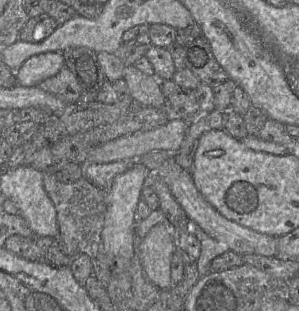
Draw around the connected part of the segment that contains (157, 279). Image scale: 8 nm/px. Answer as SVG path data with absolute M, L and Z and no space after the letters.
M157 224L143 239L138 239L138 254L147 278L159 289L168 290L172 284L171 259L177 249L174 227Z

